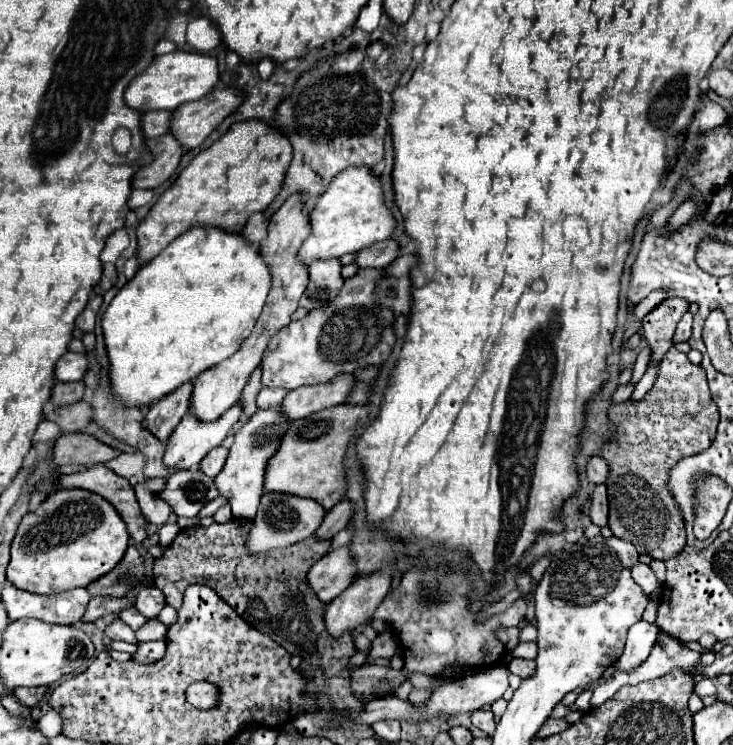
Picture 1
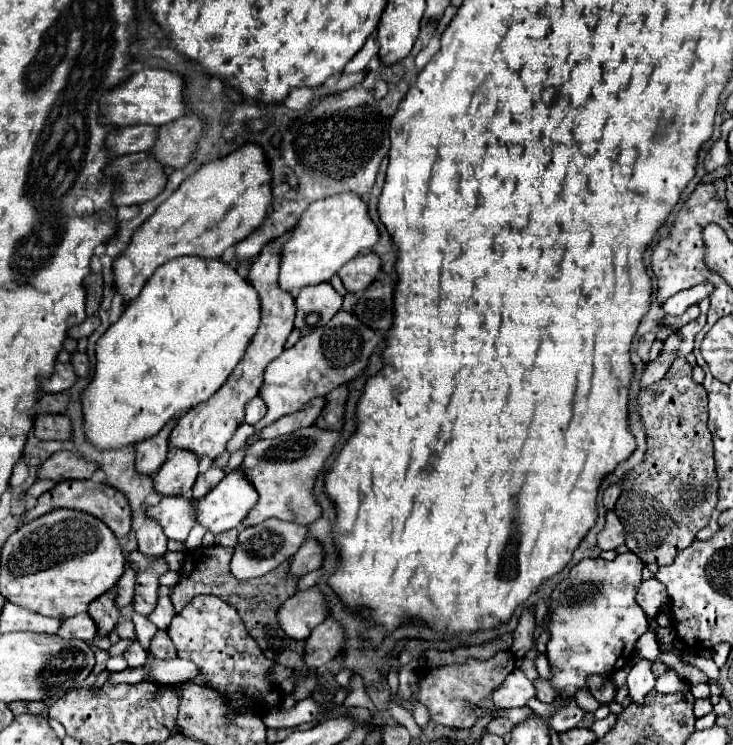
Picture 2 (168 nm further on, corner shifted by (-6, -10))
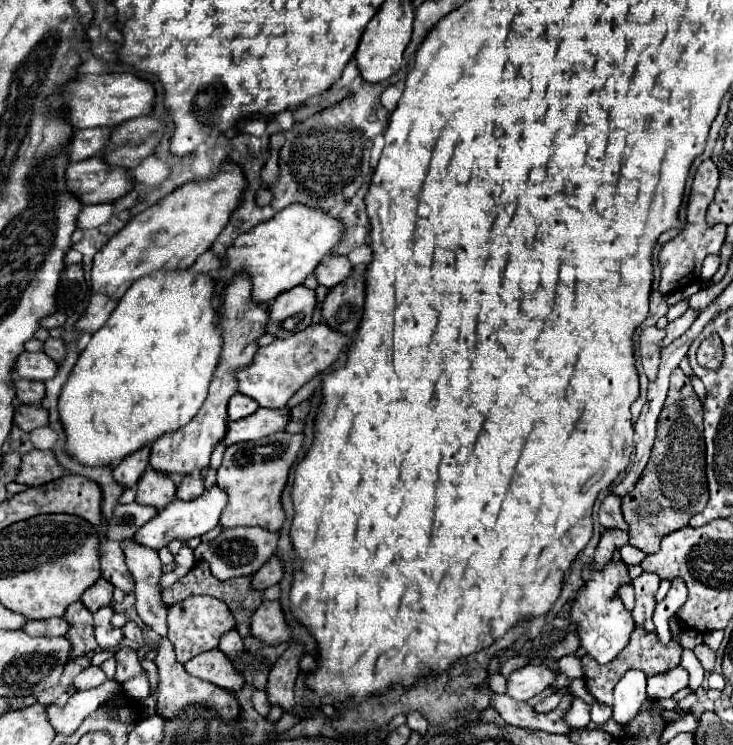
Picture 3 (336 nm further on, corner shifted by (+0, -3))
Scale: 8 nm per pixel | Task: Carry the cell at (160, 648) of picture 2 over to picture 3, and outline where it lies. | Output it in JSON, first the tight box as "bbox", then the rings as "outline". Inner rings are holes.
{"bbox":[156,639,238,721],"outline":[[[162,639],[158,649],[156,649],[156,667],[158,667],[158,677],[160,677],[160,683],[158,683],[158,689],[156,689],[156,697],[158,697],[158,715],[162,717],[174,717],[178,713],[178,709],[190,705],[190,703],[204,703],[208,705],[220,719],[224,721],[232,721],[238,717],[238,703],[236,699],[232,697],[230,691],[222,689],[222,687],[216,687],[212,683],[206,683],[202,679],[194,679],[192,675],[188,675],[184,671],[184,667],[176,661],[174,657],[174,647],[170,647],[170,641],[168,639]]]}

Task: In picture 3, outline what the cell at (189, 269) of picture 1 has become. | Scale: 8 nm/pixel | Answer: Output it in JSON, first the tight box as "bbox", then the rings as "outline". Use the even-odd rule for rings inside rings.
{"bbox":[58,269,222,467],"outline":[[[186,269],[186,271],[154,271],[154,275],[146,275],[146,277],[138,279],[126,291],[126,295],[118,301],[116,309],[108,317],[108,321],[96,331],[96,335],[92,335],[88,347],[78,357],[68,381],[62,387],[60,399],[58,399],[58,415],[60,415],[60,423],[64,427],[64,433],[66,433],[64,449],[72,459],[76,459],[80,465],[86,465],[86,467],[112,467],[118,461],[122,461],[124,457],[132,455],[134,451],[138,451],[142,447],[150,447],[158,437],[184,427],[198,413],[198,409],[202,407],[202,403],[208,395],[208,385],[210,385],[214,367],[218,363],[220,345],[222,345],[222,337],[220,337],[220,331],[218,331],[218,307],[214,307],[214,297],[216,297],[216,283],[206,275],[194,273],[192,269]]]}

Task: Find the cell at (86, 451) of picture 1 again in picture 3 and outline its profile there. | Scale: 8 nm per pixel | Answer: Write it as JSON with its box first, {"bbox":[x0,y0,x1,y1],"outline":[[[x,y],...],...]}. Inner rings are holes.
{"bbox":[16,451,62,487],"outline":[[[28,451],[22,455],[20,471],[16,475],[16,483],[24,483],[28,487],[38,487],[44,483],[50,483],[54,479],[62,477],[62,467],[56,463],[56,457],[52,451]]]}

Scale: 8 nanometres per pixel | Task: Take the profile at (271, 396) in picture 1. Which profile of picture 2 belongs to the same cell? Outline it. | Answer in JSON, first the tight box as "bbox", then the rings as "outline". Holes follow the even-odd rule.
{"bbox":[244,396,266,424],"outline":[[[256,396],[248,406],[246,406],[246,418],[244,418],[244,422],[248,422],[248,424],[256,424],[260,418],[264,418],[264,414],[266,414],[266,404],[264,404],[264,400],[260,398],[260,396]]]}

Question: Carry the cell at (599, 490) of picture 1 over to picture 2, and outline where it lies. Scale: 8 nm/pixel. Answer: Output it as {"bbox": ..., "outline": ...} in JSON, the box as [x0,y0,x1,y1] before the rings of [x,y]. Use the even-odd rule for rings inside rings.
{"bbox":[598,510,624,550],"outline":[[[608,510],[606,524],[604,524],[602,532],[598,534],[598,548],[600,550],[614,550],[620,544],[624,544],[624,526],[618,520],[618,516],[612,510]]]}

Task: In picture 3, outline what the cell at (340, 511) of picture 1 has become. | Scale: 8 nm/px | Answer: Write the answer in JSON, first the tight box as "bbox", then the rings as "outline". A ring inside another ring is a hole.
{"bbox":[252,557,282,591],"outline":[[[272,557],[266,565],[262,565],[260,571],[254,573],[252,587],[256,591],[264,591],[264,589],[276,585],[280,579],[282,579],[282,565],[280,565],[280,561],[276,557]]]}

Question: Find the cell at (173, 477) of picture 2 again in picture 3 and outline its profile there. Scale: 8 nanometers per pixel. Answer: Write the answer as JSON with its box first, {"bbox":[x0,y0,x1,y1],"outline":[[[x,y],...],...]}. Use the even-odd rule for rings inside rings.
{"bbox":[136,469,176,509],"outline":[[[150,469],[144,471],[140,481],[136,483],[136,503],[154,507],[154,509],[164,509],[176,493],[176,485],[172,479],[166,479],[166,475],[158,475]]]}

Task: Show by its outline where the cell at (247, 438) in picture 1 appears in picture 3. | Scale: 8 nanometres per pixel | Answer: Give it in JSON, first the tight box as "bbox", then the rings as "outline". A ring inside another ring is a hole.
{"bbox":[132,487,226,551],"outline":[[[212,487],[208,491],[204,491],[198,499],[194,501],[180,501],[180,499],[174,499],[166,509],[158,511],[158,515],[154,519],[150,519],[144,527],[140,527],[136,531],[136,535],[132,537],[138,545],[144,545],[144,547],[150,547],[154,551],[160,551],[162,547],[166,547],[172,539],[178,539],[178,541],[188,541],[192,537],[200,537],[204,535],[206,531],[214,529],[218,525],[218,519],[220,519],[220,511],[222,507],[226,505],[226,495],[222,493],[220,487]]]}

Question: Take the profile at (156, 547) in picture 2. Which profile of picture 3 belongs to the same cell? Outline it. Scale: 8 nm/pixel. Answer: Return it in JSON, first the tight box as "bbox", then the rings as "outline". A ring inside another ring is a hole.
{"bbox":[122,539,168,637],"outline":[[[130,539],[122,541],[122,551],[126,555],[126,567],[134,577],[136,611],[142,623],[154,629],[160,637],[166,637],[168,605],[162,601],[160,591],[162,563],[158,553],[148,551],[148,547],[138,547],[136,543],[130,543]]]}

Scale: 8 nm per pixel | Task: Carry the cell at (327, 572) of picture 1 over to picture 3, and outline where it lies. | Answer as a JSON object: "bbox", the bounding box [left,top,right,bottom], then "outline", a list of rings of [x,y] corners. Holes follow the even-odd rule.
{"bbox":[250,601,290,645],"outline":[[[264,601],[252,615],[250,633],[264,645],[280,645],[290,639],[290,629],[284,621],[278,601]]]}

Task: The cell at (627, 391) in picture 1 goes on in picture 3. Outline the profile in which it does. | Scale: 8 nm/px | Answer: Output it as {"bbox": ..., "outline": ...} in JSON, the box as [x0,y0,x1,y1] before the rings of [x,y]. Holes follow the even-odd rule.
{"bbox":[664,307,696,347],"outline":[[[688,307],[688,311],[682,315],[682,317],[678,317],[678,319],[674,319],[672,323],[668,323],[668,327],[666,327],[666,339],[664,339],[664,347],[666,347],[666,343],[670,343],[670,341],[674,341],[674,339],[678,339],[692,323],[694,323],[694,319],[696,319],[696,311],[692,309],[692,307]]]}

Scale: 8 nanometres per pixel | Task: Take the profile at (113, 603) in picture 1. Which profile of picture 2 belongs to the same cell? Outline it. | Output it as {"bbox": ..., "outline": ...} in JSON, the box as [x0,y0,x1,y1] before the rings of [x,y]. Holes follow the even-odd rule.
{"bbox":[58,612,98,642],"outline":[[[88,612],[66,618],[64,626],[58,630],[58,636],[62,638],[78,638],[84,642],[94,642],[98,638],[98,626],[92,620],[92,616]]]}

